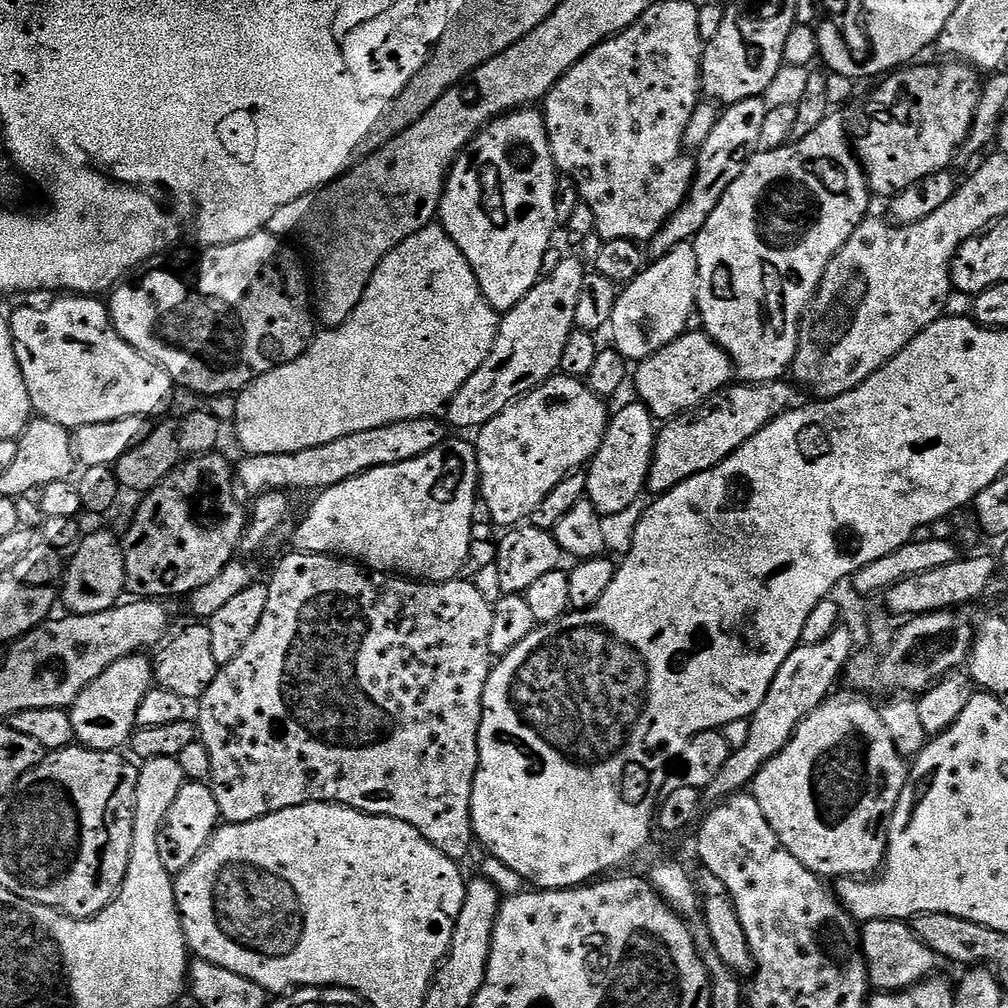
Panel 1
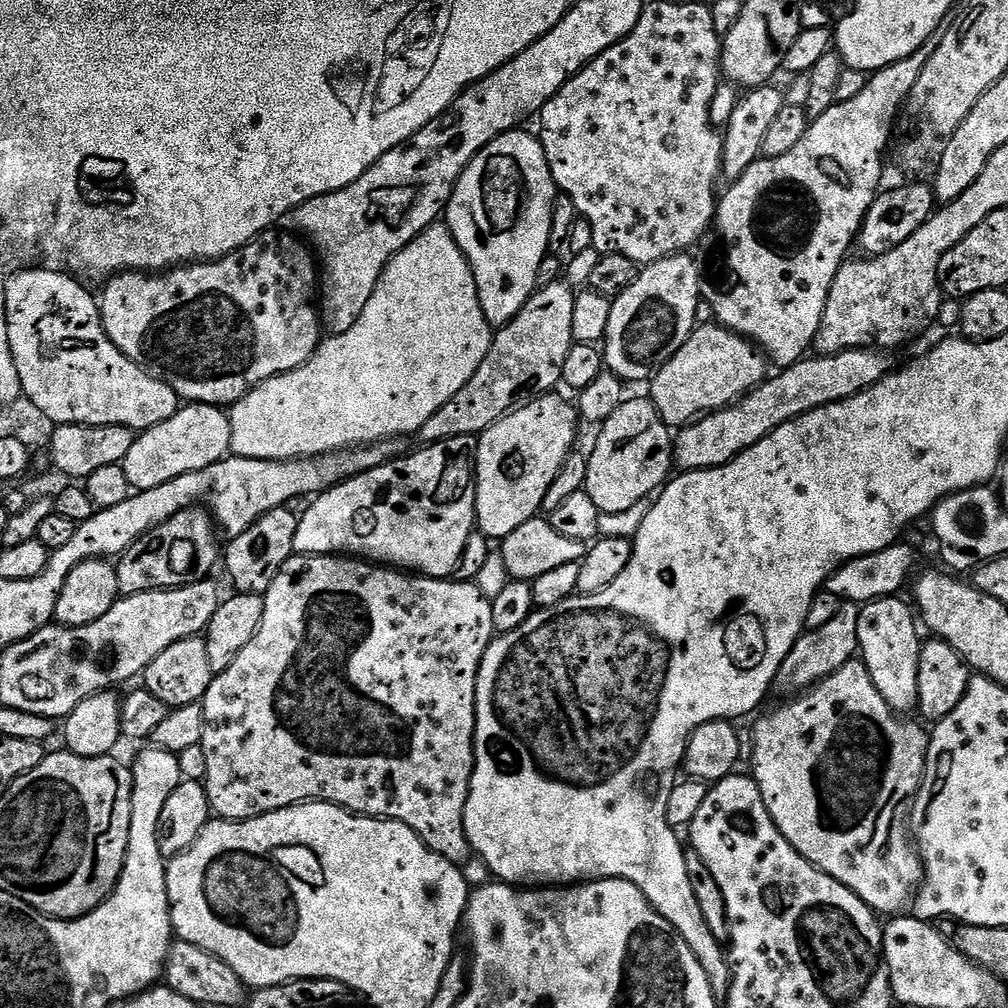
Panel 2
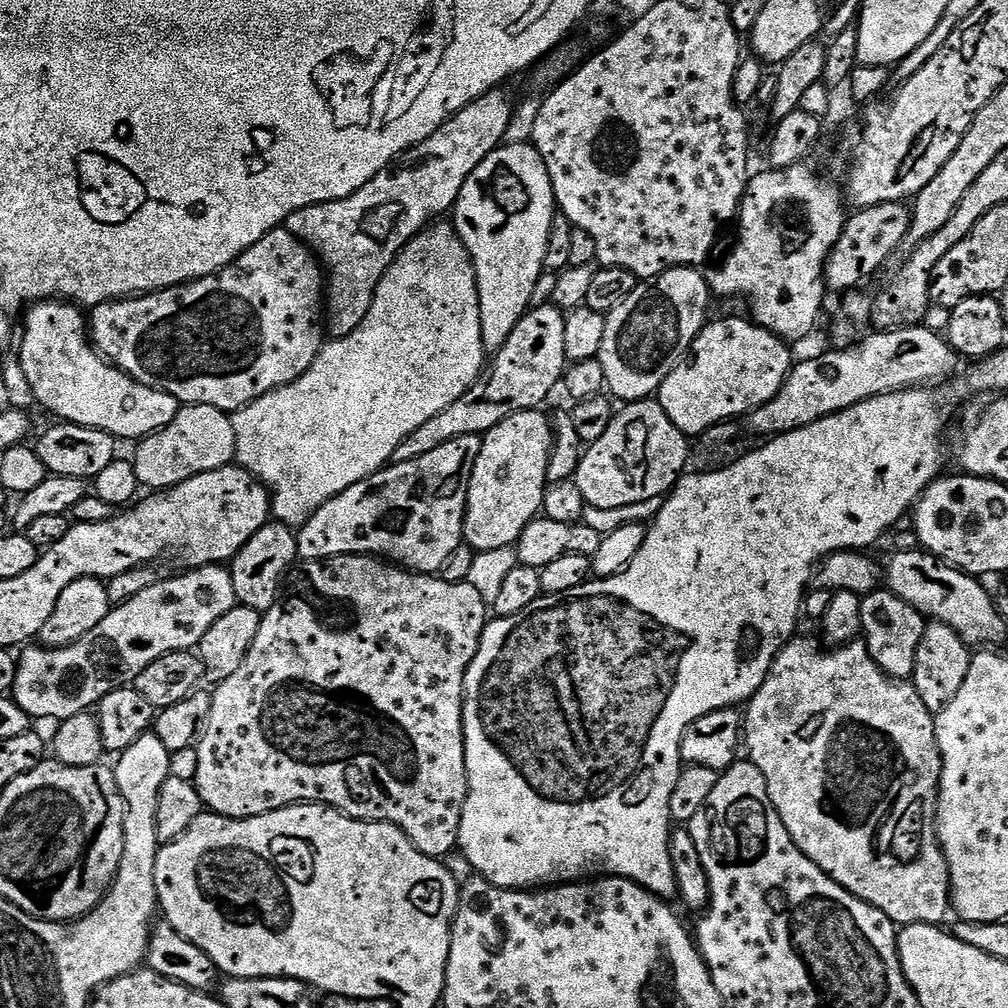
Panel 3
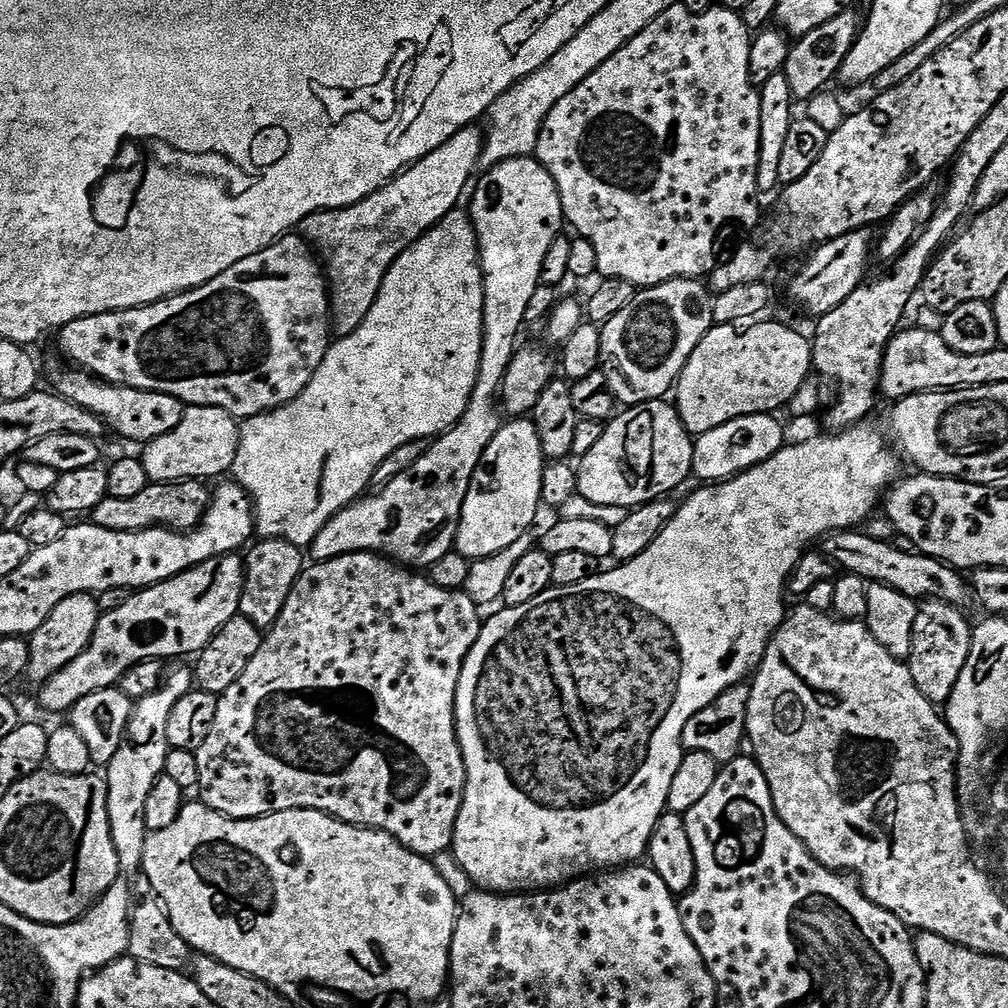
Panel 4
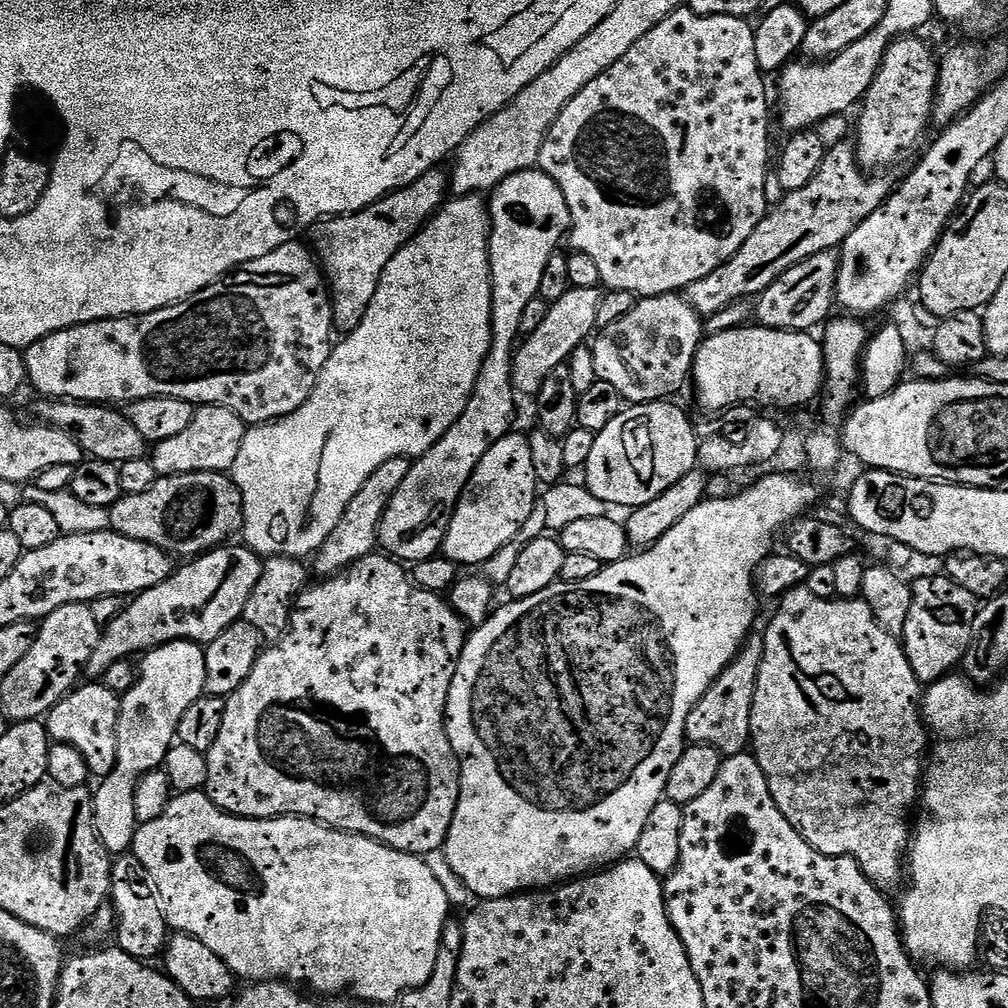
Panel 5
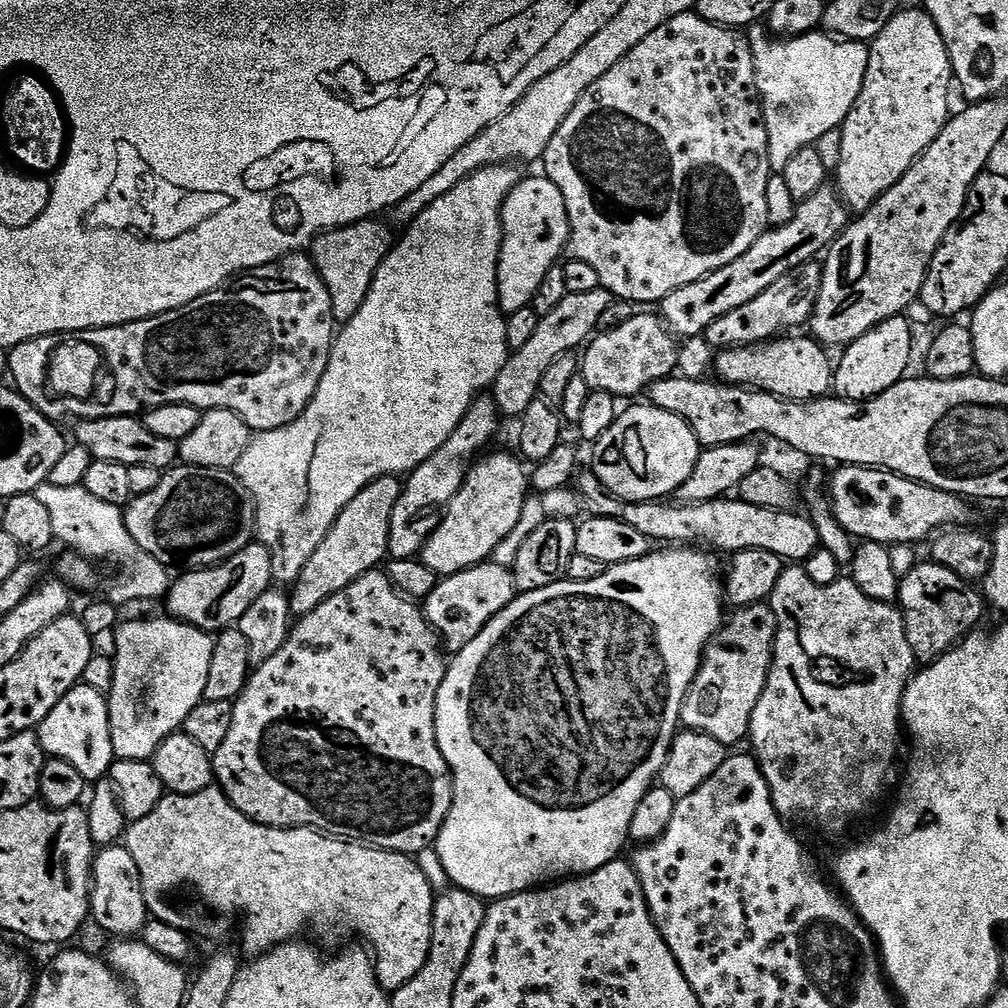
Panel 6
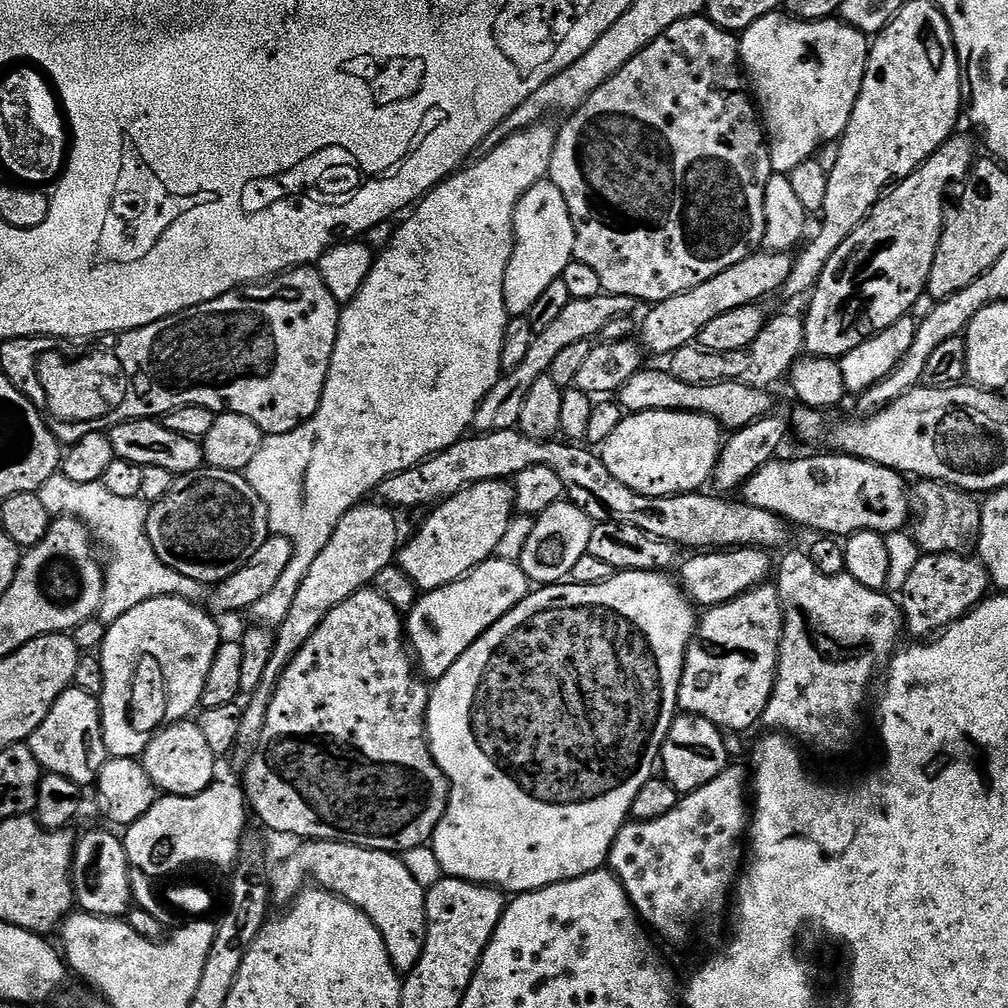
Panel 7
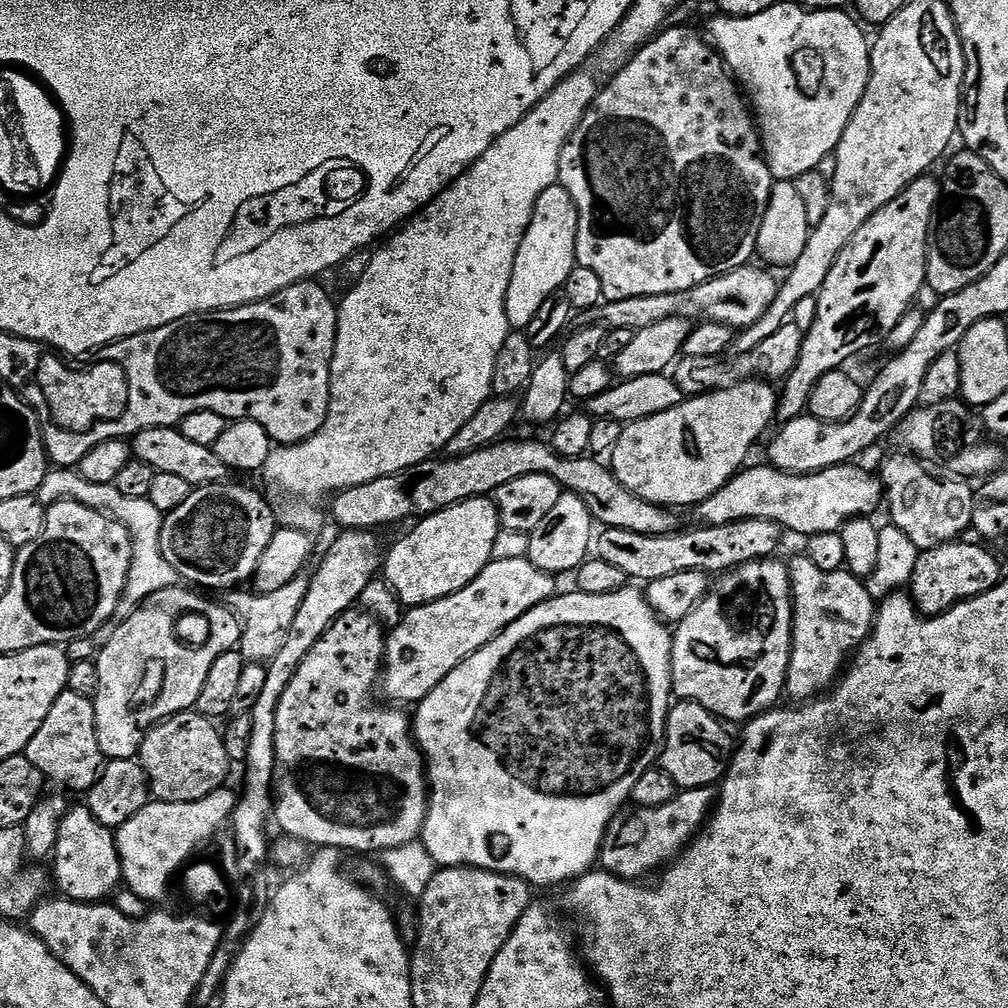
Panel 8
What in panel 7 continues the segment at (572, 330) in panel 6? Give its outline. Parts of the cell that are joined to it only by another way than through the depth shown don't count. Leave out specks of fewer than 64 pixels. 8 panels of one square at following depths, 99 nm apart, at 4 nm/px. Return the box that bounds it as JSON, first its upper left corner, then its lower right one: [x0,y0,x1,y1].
[472,294,638,433]

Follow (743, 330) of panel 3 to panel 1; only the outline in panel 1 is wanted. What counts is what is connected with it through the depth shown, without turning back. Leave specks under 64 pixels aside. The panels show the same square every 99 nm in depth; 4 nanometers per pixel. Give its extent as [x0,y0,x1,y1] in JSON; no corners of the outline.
[634,330,734,422]

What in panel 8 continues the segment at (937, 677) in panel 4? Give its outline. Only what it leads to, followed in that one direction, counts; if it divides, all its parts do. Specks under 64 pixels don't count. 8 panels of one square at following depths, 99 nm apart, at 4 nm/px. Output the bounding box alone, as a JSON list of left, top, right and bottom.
[910,543,1002,616]

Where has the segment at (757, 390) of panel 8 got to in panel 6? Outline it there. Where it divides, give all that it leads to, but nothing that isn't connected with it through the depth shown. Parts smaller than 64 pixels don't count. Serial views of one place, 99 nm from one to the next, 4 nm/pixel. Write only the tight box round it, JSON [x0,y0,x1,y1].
[590,402,702,504]

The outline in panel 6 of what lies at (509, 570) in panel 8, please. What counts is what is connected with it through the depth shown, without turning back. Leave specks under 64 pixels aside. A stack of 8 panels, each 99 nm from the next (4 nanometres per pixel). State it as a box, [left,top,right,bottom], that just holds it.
[423,562,518,653]

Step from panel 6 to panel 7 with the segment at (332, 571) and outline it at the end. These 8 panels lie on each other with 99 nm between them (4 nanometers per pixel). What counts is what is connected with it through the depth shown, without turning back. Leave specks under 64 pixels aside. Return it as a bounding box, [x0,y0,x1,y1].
[239,503,397,750]

